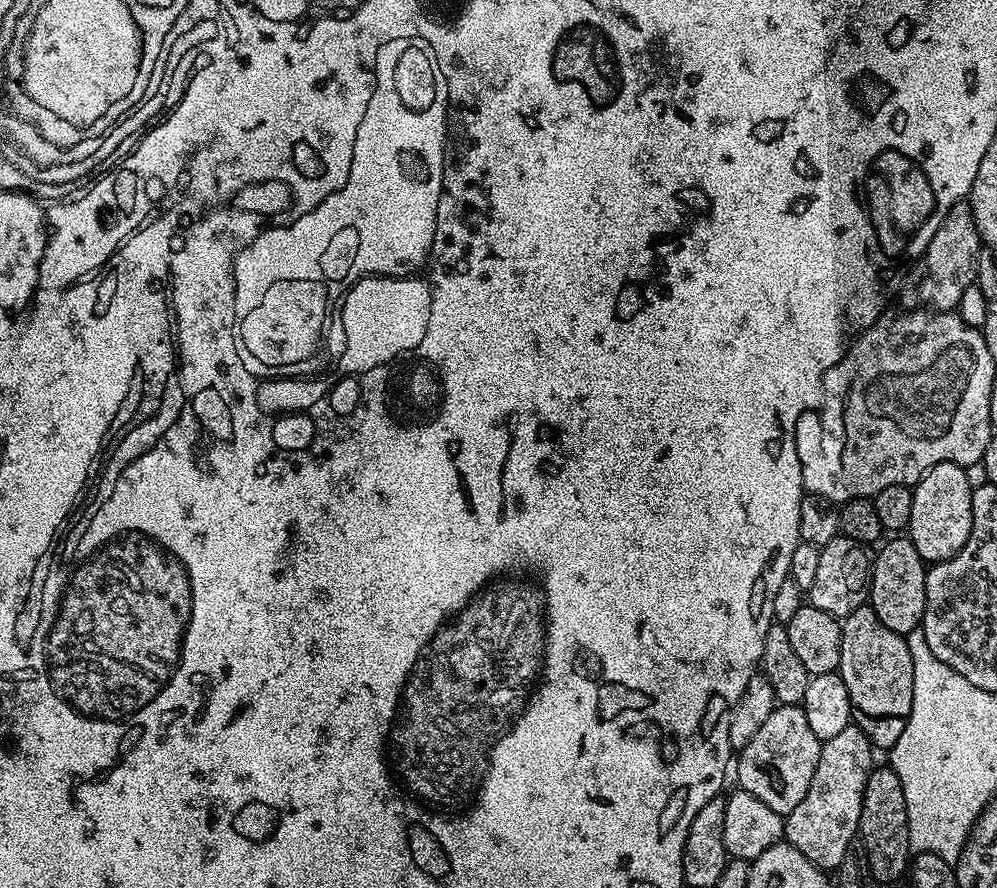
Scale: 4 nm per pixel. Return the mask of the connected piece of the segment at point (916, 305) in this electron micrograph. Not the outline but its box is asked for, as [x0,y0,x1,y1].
[898,202,981,312]

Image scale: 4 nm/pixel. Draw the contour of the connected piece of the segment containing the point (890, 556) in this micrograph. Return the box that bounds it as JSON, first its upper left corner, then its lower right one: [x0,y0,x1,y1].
[868,534,928,637]

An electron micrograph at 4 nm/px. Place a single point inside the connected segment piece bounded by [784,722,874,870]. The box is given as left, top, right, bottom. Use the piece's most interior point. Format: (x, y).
(822, 826)

